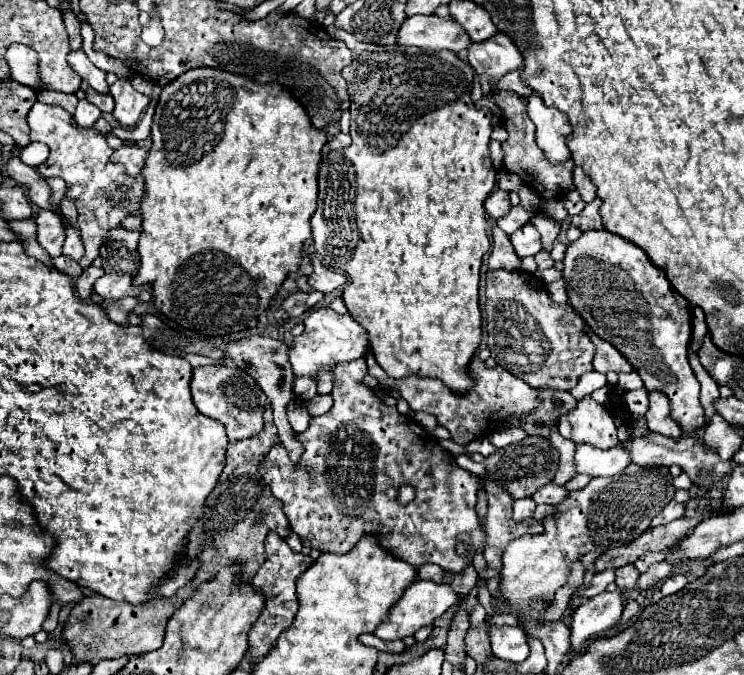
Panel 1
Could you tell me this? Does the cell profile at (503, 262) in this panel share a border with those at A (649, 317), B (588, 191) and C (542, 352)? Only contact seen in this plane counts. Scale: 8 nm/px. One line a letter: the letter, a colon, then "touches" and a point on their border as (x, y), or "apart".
A: apart
B: apart
C: touches (504, 269)

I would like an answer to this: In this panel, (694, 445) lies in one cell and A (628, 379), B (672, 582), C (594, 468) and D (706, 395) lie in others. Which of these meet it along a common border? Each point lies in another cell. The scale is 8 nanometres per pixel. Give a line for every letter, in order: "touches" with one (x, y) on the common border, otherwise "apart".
A: apart
B: apart
C: touches (625, 452)
D: apart

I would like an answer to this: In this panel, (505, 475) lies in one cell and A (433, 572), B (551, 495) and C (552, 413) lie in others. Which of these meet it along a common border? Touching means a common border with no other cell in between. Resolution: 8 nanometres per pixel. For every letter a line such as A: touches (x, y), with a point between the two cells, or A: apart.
A: apart
B: touches (540, 488)
C: touches (539, 435)

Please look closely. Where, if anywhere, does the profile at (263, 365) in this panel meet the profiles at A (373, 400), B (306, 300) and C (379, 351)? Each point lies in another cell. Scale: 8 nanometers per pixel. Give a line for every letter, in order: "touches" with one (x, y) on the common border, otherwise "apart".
A: touches (288, 452)
B: apart
C: apart

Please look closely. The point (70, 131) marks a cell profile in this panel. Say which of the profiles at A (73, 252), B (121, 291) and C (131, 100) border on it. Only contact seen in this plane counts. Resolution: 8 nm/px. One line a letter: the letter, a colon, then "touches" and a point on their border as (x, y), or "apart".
A: touches (81, 242)
B: touches (106, 238)
C: apart

